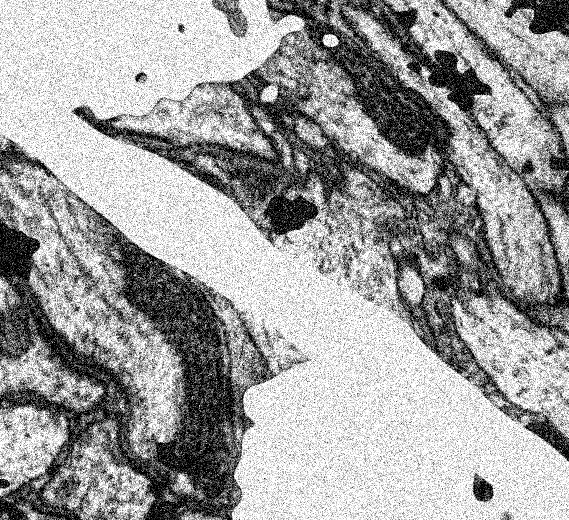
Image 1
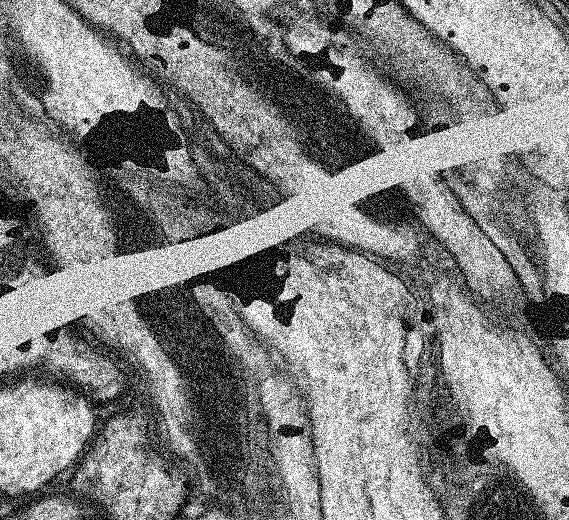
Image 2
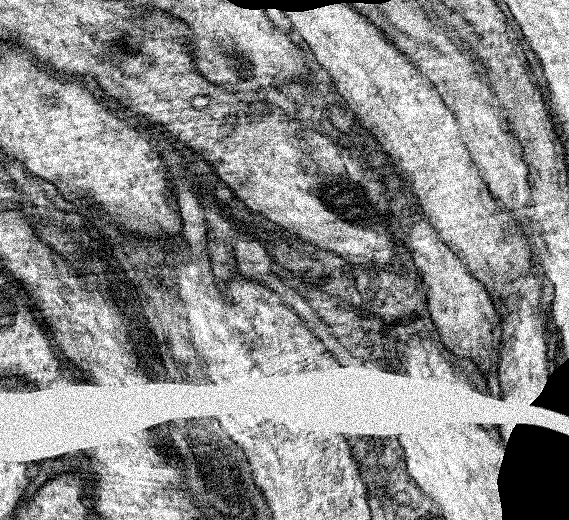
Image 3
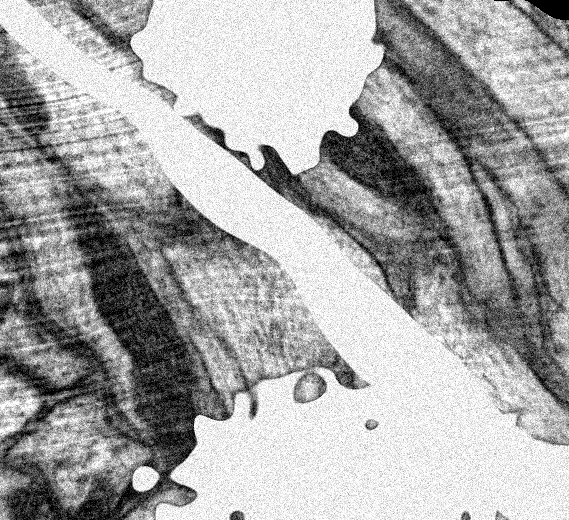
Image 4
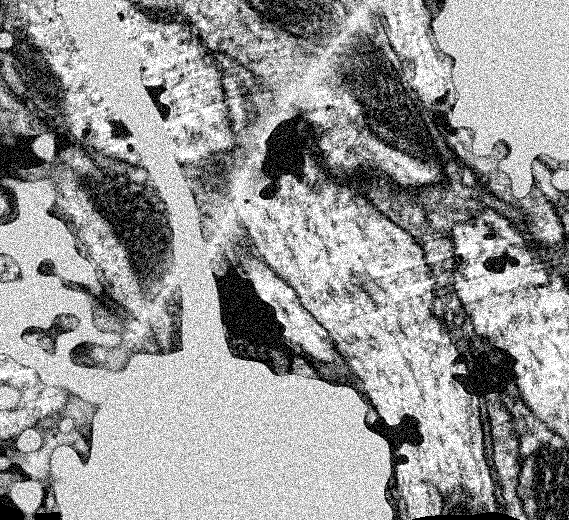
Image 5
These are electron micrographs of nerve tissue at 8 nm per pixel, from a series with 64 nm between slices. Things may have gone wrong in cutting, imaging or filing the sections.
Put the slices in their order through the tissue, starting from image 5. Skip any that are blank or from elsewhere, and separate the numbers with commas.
5, 4, 2, 1, 3

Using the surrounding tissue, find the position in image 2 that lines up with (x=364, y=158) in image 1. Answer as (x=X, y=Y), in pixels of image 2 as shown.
(x=356, y=241)

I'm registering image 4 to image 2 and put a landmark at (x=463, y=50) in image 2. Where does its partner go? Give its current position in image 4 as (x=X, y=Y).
(x=501, y=98)

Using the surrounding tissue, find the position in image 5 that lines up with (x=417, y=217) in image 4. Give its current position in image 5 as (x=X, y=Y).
(x=456, y=187)

